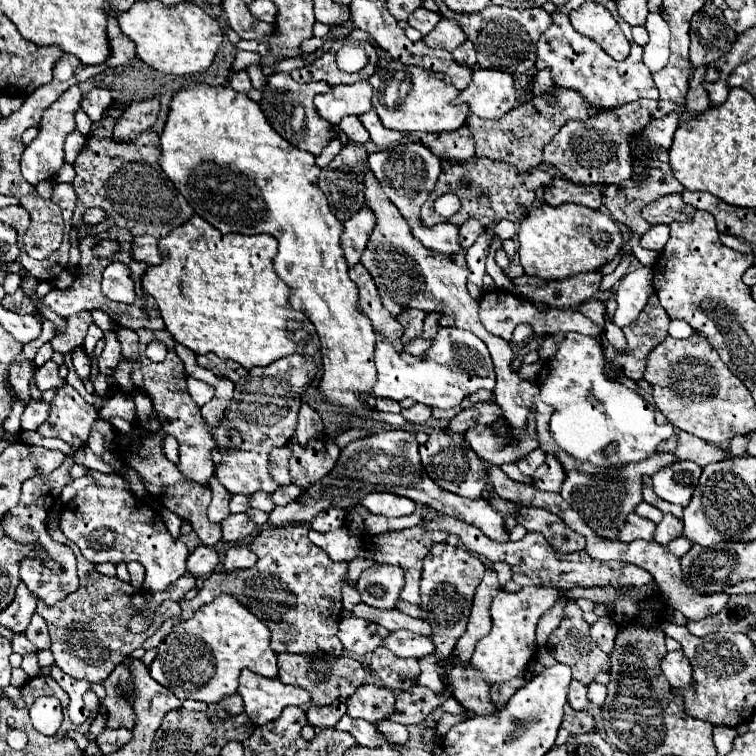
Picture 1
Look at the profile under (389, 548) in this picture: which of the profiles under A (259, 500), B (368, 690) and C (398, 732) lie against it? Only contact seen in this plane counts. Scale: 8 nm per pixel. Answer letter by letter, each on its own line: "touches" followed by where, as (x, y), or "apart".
A: apart
B: apart
C: apart

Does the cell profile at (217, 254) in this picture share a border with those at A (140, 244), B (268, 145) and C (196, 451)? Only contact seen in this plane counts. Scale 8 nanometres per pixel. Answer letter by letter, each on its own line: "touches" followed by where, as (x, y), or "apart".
A: touches (160, 258)
B: touches (274, 269)
C: touches (171, 335)

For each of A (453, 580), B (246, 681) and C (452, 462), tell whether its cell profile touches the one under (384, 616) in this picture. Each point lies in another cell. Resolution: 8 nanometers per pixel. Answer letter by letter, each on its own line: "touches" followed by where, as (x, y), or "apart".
A: touches (417, 618)
B: apart
C: apart

